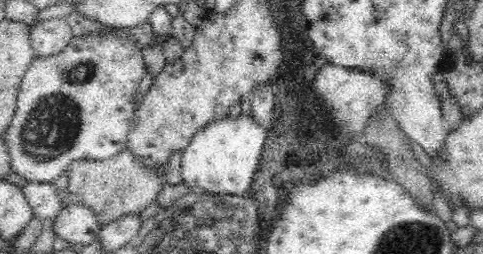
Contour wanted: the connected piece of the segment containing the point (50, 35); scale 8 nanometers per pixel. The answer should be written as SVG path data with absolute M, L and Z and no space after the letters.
M46 19L39 22L30 32L30 41L35 58L46 57L61 52L73 38L71 25L63 19Z

